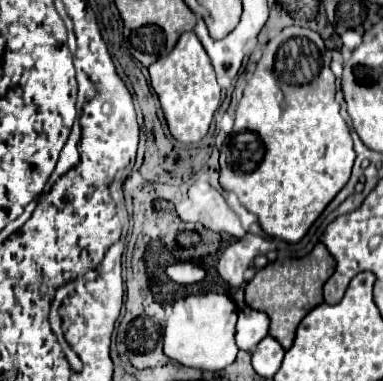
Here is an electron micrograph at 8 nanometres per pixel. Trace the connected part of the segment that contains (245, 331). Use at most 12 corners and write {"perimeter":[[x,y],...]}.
{"perimeter":[[251,307],[239,309],[237,347],[253,351],[267,337],[269,317]]}

